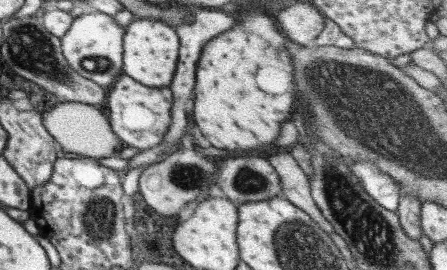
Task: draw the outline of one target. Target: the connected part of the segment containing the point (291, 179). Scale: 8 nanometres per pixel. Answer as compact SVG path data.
M275 152L267 157L267 161L276 171L281 184L281 194L290 204L301 208L326 233L333 232L331 224L321 215L315 206L309 191L309 178L292 159L289 152Z

